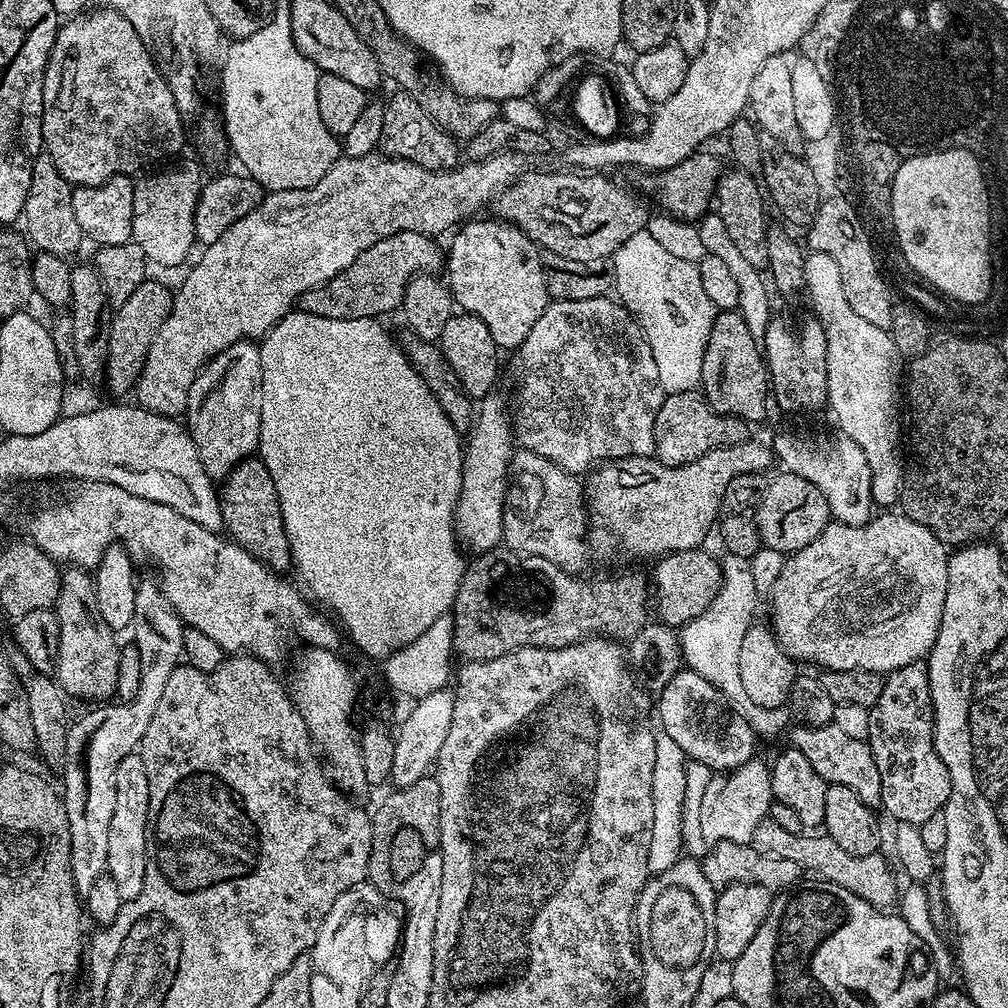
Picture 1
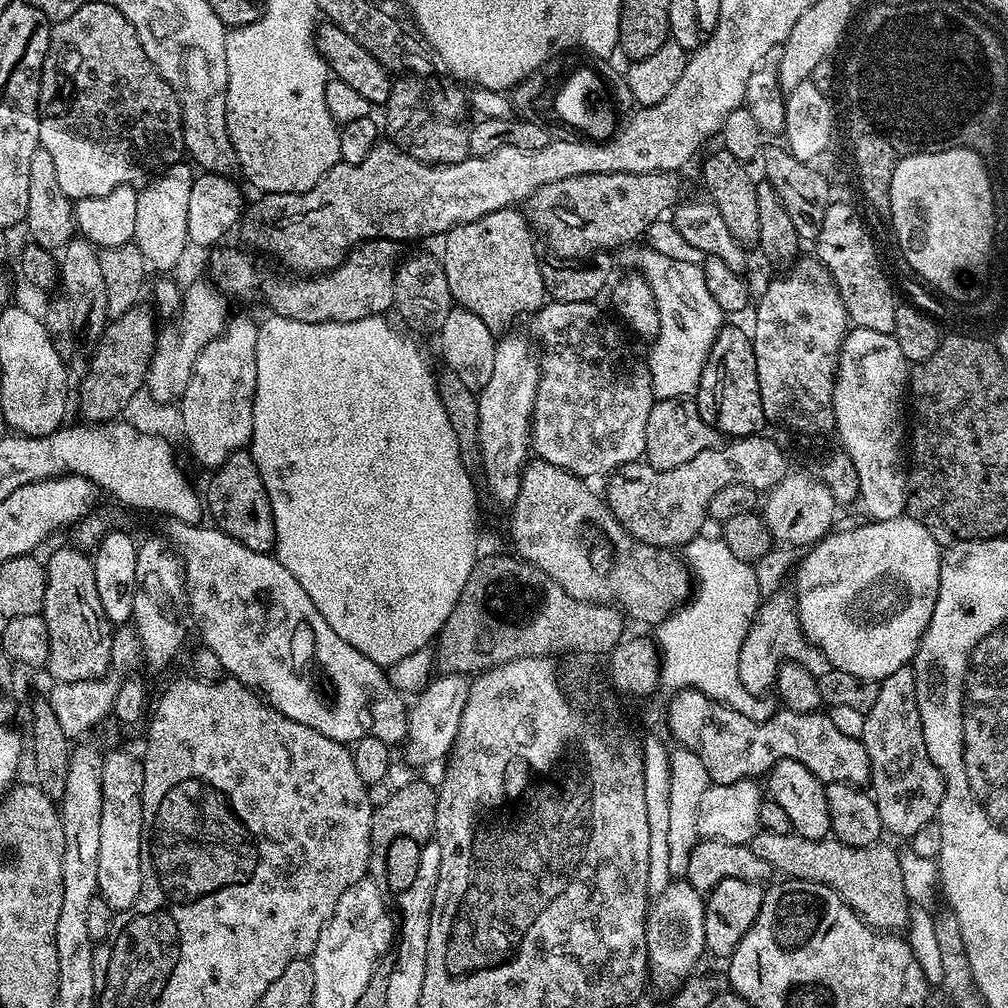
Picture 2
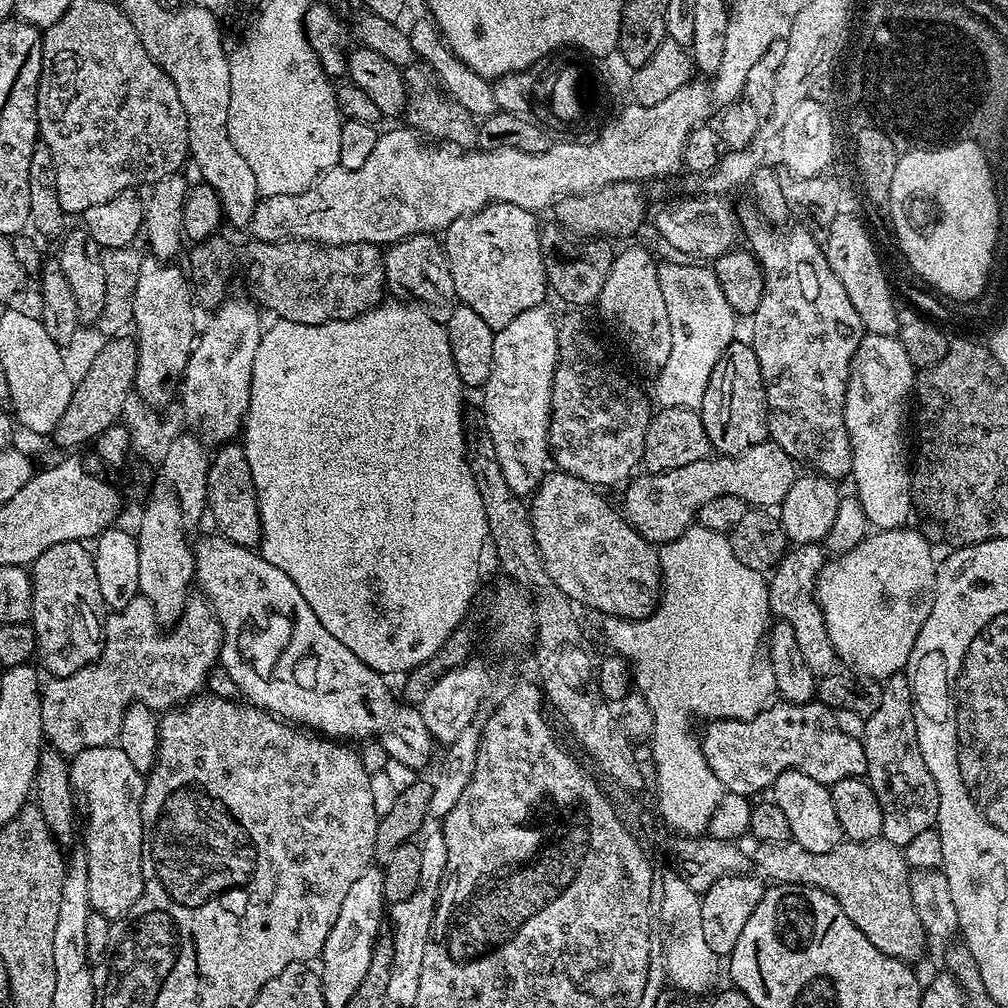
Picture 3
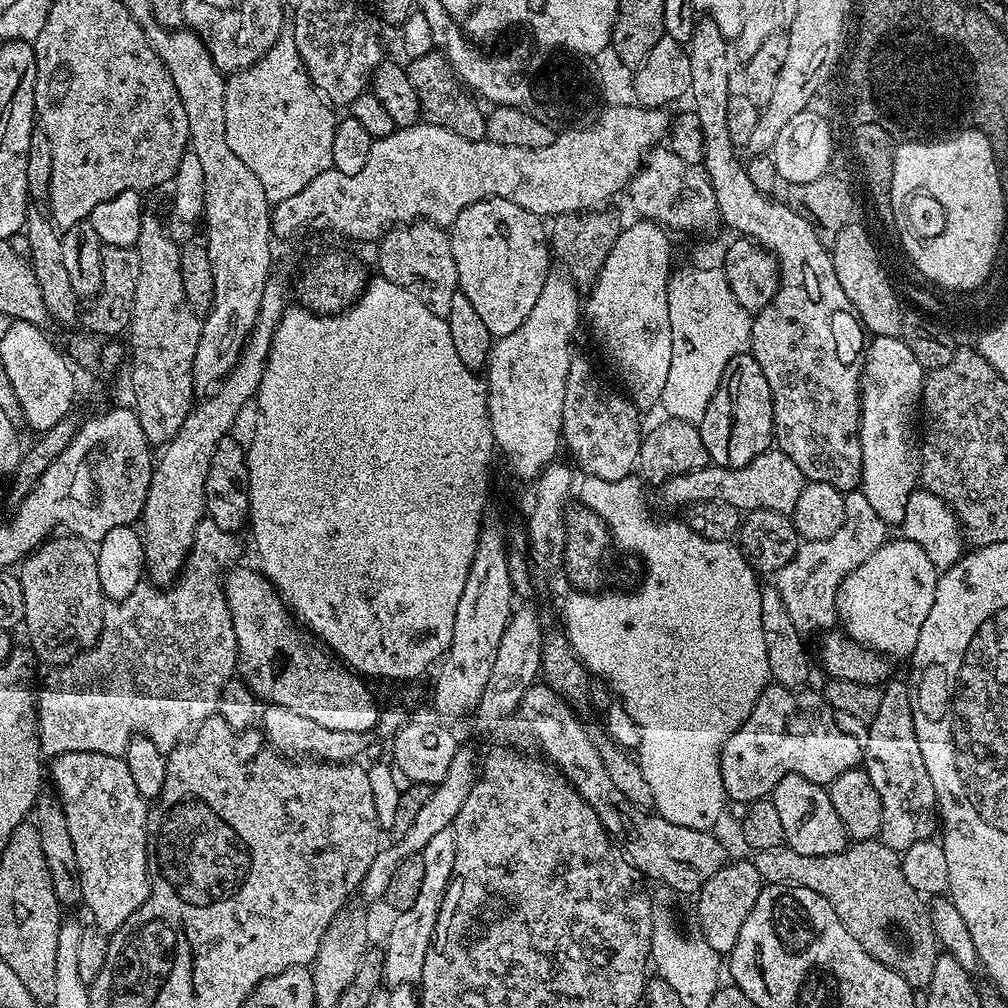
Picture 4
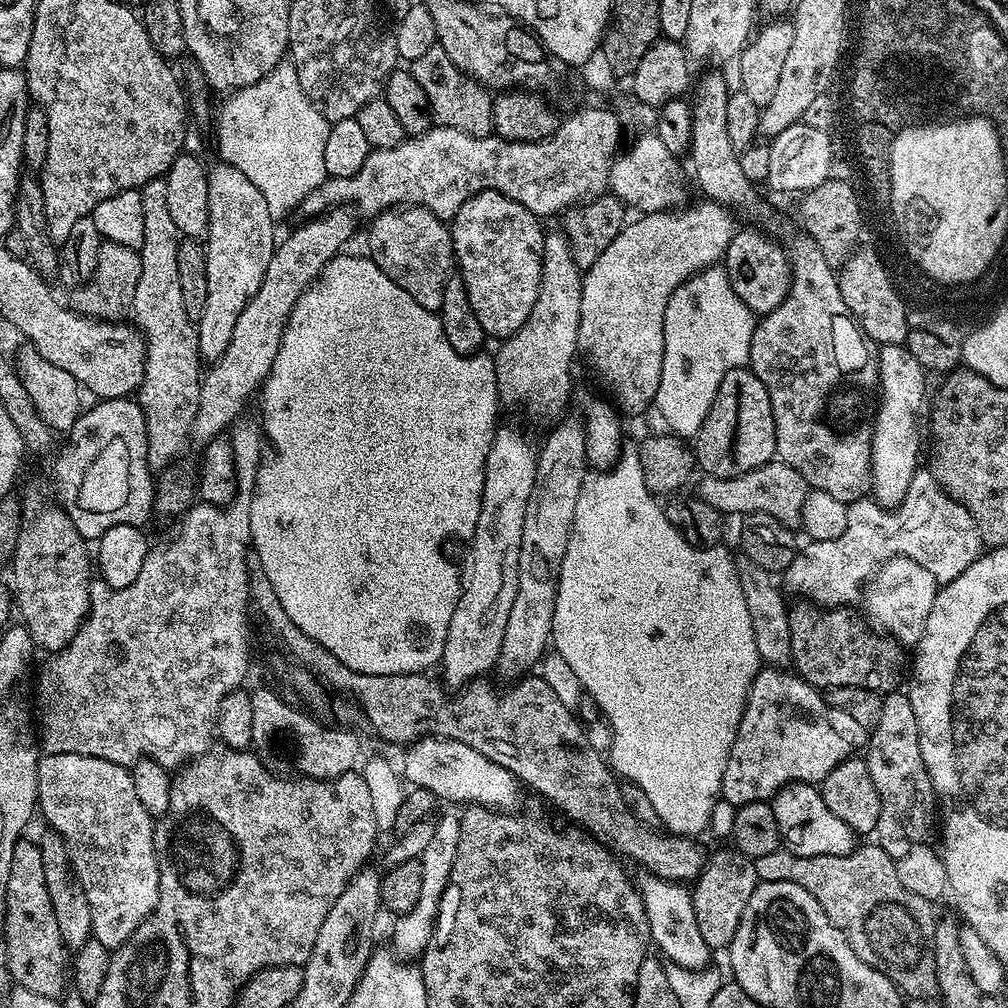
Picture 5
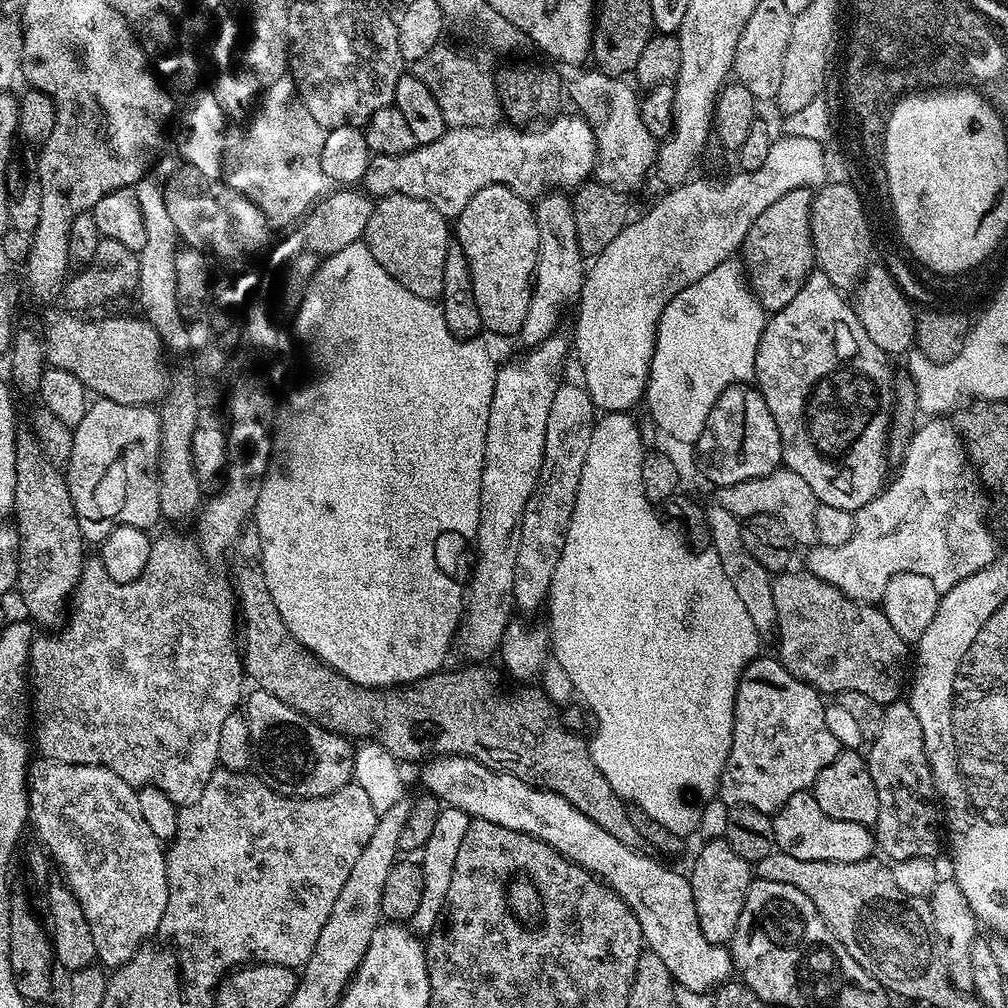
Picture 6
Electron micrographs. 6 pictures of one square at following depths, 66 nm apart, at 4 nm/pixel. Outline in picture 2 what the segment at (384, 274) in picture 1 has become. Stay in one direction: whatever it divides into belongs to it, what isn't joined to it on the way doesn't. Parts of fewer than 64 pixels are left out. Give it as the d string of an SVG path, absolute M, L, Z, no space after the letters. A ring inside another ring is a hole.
M366 240L363 244L356 245L351 252L345 256L344 261L339 264L338 267L332 268L328 272L321 272L319 274L304 274L299 278L292 278L296 280L280 280L280 276L276 272L268 272L260 280L260 264L251 256L248 252L243 252L240 248L224 248L225 246L216 246L207 253L208 256L208 276L207 279L210 281L213 288L217 292L223 294L225 297L233 298L232 296L252 296L256 291L259 290L264 295L266 303L272 307L271 311L278 316L285 316L286 318L294 318L298 322L314 322L315 324L321 324L322 322L358 322L362 318L370 318L371 316L378 316L387 313L387 308L393 307L396 295L394 294L394 282L396 281L396 270L402 259L402 253L400 253L401 245L394 240Z

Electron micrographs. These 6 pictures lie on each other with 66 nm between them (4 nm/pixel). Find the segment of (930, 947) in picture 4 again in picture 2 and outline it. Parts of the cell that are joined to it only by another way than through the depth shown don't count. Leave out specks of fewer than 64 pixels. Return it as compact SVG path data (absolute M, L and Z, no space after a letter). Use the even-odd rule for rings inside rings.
M761 830L750 841L750 847L777 873L784 872L780 874L793 880L809 880L830 886L871 928L885 934L896 934L908 927L910 903L906 898L906 886L902 886L900 852L884 843L855 848L832 838L827 841L828 856L824 856L825 845L819 840L807 840L792 832L770 834Z

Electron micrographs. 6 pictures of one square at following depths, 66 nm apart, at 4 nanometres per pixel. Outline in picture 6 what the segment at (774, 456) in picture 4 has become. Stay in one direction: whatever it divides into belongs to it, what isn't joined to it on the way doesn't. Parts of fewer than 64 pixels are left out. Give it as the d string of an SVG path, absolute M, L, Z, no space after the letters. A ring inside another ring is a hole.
M779 467L775 472L766 474L762 478L750 478L746 482L731 484L720 488L718 503L725 507L730 514L737 516L741 521L749 520L752 516L769 516L778 518L788 527L793 540L800 546L812 546L817 543L816 537L816 510L818 501L814 490L799 474L794 474L786 467Z

